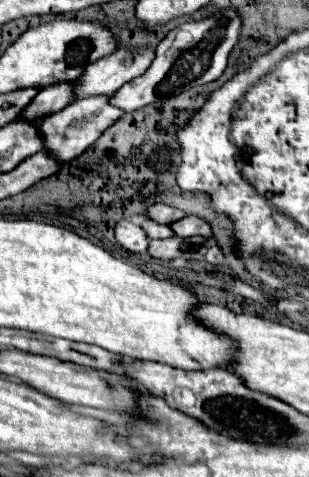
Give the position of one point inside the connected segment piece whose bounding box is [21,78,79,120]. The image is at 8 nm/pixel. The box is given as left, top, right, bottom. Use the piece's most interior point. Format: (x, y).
(49, 100)

